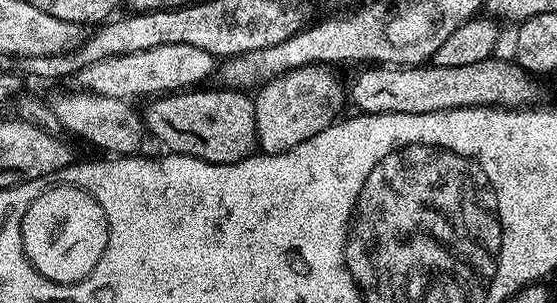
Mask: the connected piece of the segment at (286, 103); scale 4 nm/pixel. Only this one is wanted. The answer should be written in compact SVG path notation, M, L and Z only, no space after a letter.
M306 65L303 69L292 69L281 75L275 76L274 81L268 82L262 86L257 93L254 93L254 123L256 124L256 143L260 153L285 153L294 147L298 147L298 143L306 143L306 139L314 139L314 135L318 135L318 131L326 131L326 127L330 127L332 122L341 116L340 108L343 107L344 101L346 105L346 89L340 85L335 85L330 78L327 77L327 72L321 71L317 66Z

